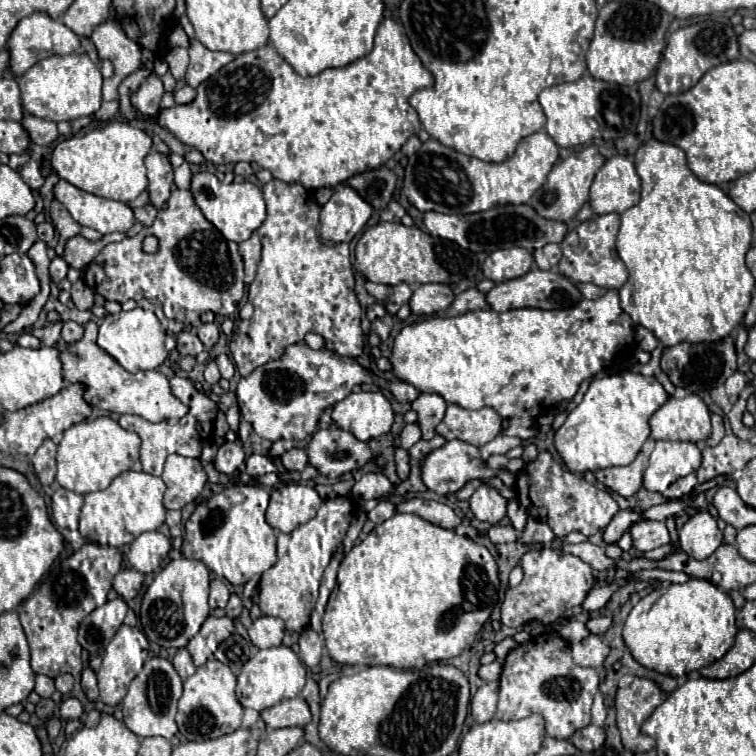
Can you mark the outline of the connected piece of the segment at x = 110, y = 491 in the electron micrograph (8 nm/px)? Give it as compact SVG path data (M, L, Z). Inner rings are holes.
M127 470L117 476L107 490L99 490L85 496L85 504L79 518L79 532L81 536L109 546L127 546L143 532L159 530L165 522L165 506L163 494L166 486L161 478L151 476L147 472L133 472Z

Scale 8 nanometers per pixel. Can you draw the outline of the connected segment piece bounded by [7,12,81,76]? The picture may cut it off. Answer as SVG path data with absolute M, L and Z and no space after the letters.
M33 12L31 16L23 18L17 28L13 30L13 34L9 36L9 52L11 52L11 72L13 76L21 76L25 74L33 64L37 64L43 58L49 58L55 54L59 56L67 56L73 54L75 50L81 48L81 36L73 34L73 30L69 30L63 22L49 18L49 14L45 12Z

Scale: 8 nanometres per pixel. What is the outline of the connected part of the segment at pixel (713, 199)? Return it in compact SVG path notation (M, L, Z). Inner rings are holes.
M655 138L647 140L635 154L635 168L637 168L637 174L641 178L641 200L639 200L639 206L633 206L633 208L629 208L629 210L625 210L621 214L621 228L619 228L619 234L617 234L617 252L619 252L621 260L625 262L627 270L629 270L629 280L619 290L619 294L621 294L621 308L633 318L635 324L641 324L641 326L649 328L659 338L659 342L663 346L675 346L679 342L697 344L697 342L723 340L725 336L729 336L741 324L741 320L743 320L743 316L745 316L745 312L749 308L749 302L751 302L751 292L755 288L755 278L751 276L749 268L745 266L745 254L751 248L751 232L753 232L749 214L743 212L719 186L701 182L687 168L685 152L681 148L677 148L677 146L673 146L673 144L657 142Z

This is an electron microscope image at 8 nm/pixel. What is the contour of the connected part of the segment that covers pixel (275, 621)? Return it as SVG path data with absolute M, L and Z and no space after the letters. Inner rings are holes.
M261 616L253 622L249 628L249 638L257 648L273 648L281 646L285 634L285 624L281 618L271 618L271 616Z

